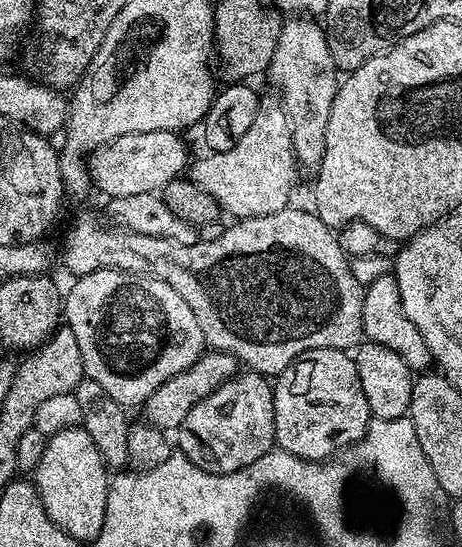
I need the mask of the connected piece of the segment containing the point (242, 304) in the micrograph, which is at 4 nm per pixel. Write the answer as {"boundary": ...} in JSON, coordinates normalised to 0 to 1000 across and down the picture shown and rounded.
{"boundary":[[[623,375],[613,386],[500,406],[489,422],[476,426],[476,433],[468,433],[468,441],[426,442],[416,448],[390,448],[390,441],[372,441],[355,433],[320,433],[320,426],[294,426],[292,422],[266,422],[262,419],[229,422],[232,410],[227,406],[221,410],[199,388],[186,386],[180,393],[162,397],[160,410],[154,411],[152,424],[143,430],[143,446],[134,452],[134,481],[154,495],[154,505],[160,506],[208,499],[210,495],[258,494],[275,495],[288,503],[329,506],[372,521],[372,528],[381,528],[381,536],[390,536],[390,543],[398,543],[407,565],[416,565],[416,572],[424,572],[424,587],[433,587],[433,601],[446,618],[448,636],[504,649],[517,665],[530,667],[543,678],[556,678],[561,686],[600,689],[608,686],[613,675],[626,664],[636,662],[667,638],[725,634],[738,642],[758,642],[773,636],[775,629],[786,625],[788,620],[784,611],[784,567],[788,565],[784,534],[788,523],[760,499],[760,475],[742,459],[740,450],[732,446],[725,417],[706,411],[677,384],[652,386],[649,380],[636,377]]]}

